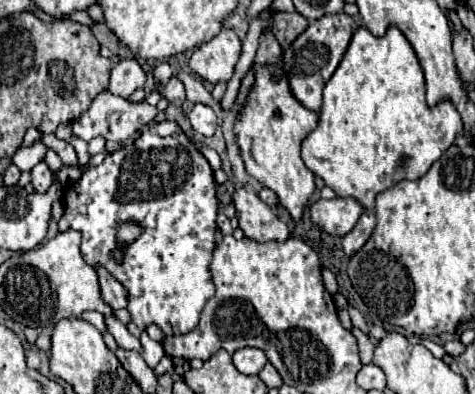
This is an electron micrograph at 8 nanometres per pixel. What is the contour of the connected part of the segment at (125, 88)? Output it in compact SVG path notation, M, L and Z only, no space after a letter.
M124 59L112 69L108 91L120 97L130 97L138 87L144 87L146 71L134 59Z

